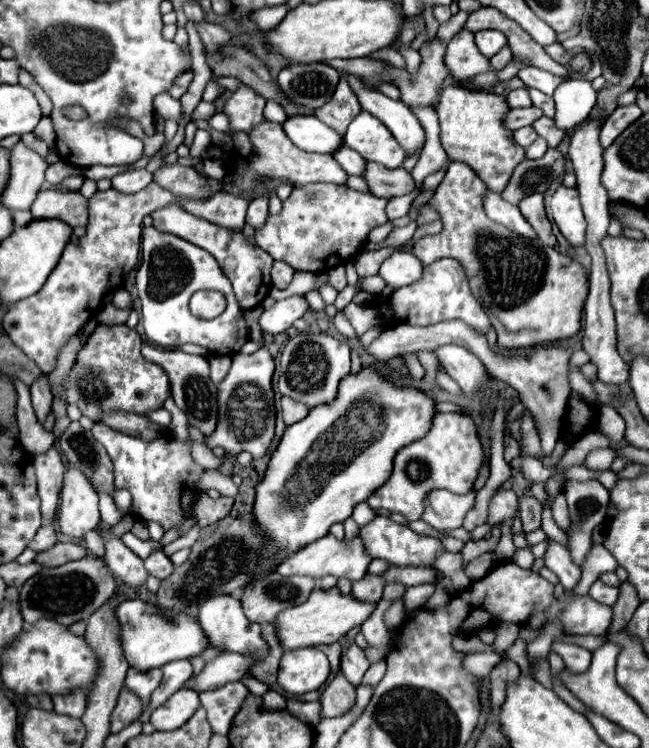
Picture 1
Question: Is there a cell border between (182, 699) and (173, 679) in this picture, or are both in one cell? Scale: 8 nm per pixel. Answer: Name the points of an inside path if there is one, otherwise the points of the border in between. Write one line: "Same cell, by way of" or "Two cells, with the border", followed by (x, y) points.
Two cells, with the border (150, 722), (152, 713), (160, 705), (163, 705), (178, 689), (184, 686)

